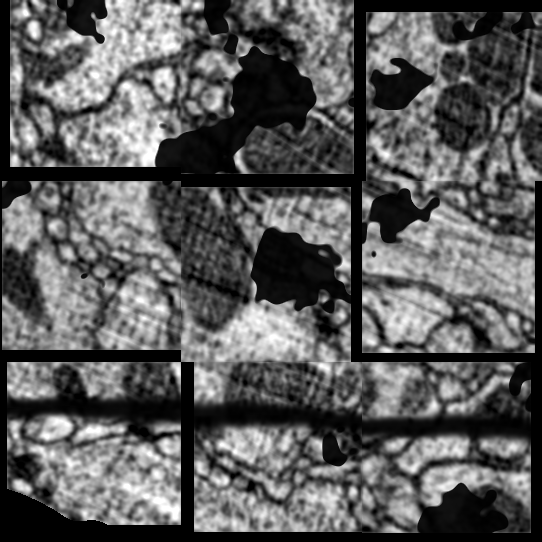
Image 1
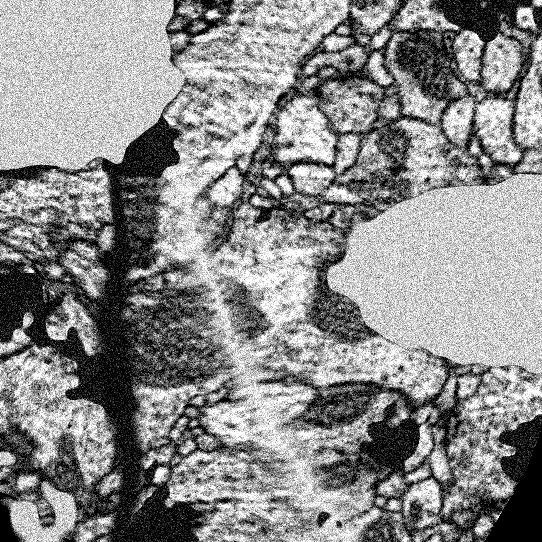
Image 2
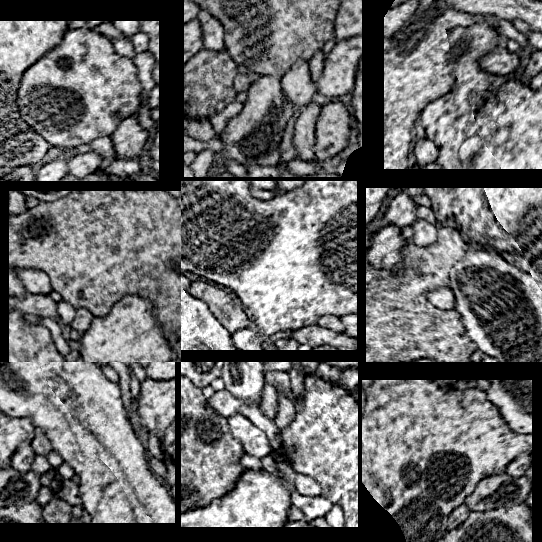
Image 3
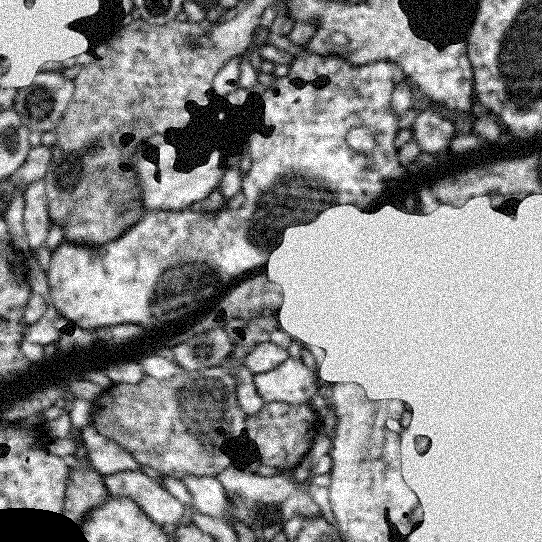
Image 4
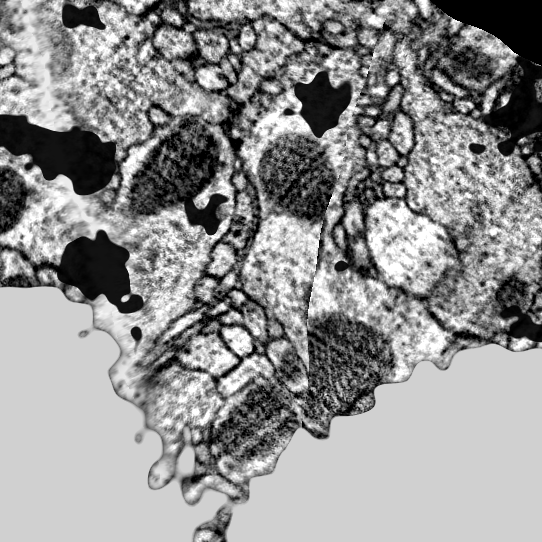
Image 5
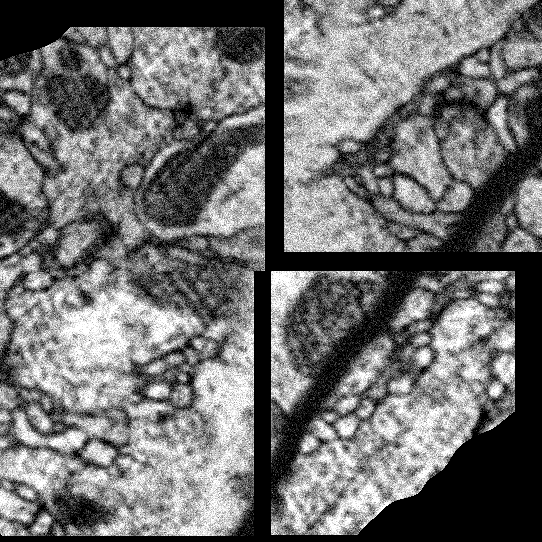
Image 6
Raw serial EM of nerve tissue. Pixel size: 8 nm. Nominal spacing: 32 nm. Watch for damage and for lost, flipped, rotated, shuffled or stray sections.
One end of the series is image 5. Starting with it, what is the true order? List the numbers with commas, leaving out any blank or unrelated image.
5, 4, 3, 6, 2, 1

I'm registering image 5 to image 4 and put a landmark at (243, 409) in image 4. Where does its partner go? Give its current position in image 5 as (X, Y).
(229, 394)

